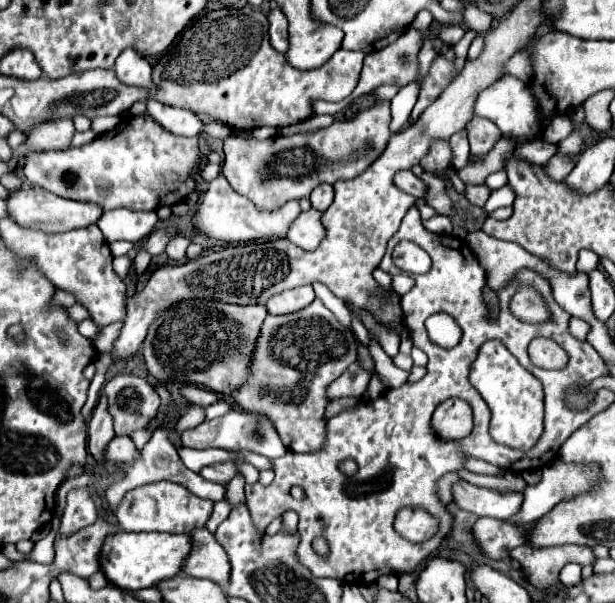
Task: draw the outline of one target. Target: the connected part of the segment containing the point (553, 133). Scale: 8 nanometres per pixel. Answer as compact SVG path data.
M567 114L565 116L555 116L551 120L551 124L545 128L543 140L557 144L557 142L565 140L569 134L571 134L571 118Z

